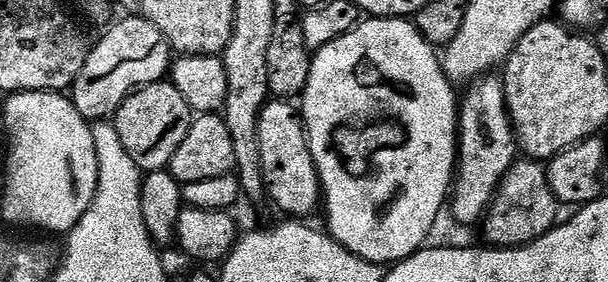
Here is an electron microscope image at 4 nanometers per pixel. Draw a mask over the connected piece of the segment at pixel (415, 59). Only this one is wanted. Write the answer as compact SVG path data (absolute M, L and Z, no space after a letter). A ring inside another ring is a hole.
M365 18L360 24L357 24L347 34L343 34L343 38L335 38L335 42L327 42L327 46L323 46L318 52L312 53L311 56L311 70L307 78L307 86L304 92L299 97L299 111L301 119L305 121L305 133L309 139L309 149L311 150L311 158L317 167L317 173L321 179L321 191L323 193L323 212L329 215L329 228L327 227L328 235L333 239L338 240L342 246L346 248L351 254L355 254L359 258L363 258L372 264L380 264L382 266L392 266L406 260L409 256L414 256L416 252L421 251L426 247L429 236L429 231L437 224L437 215L441 212L441 207L446 207L447 201L451 196L451 189L457 171L457 133L459 131L459 96L455 91L455 85L452 80L447 78L447 74L441 65L442 57L439 55L438 49L434 45L429 44L423 38L423 34L419 34L416 23L409 18Z

